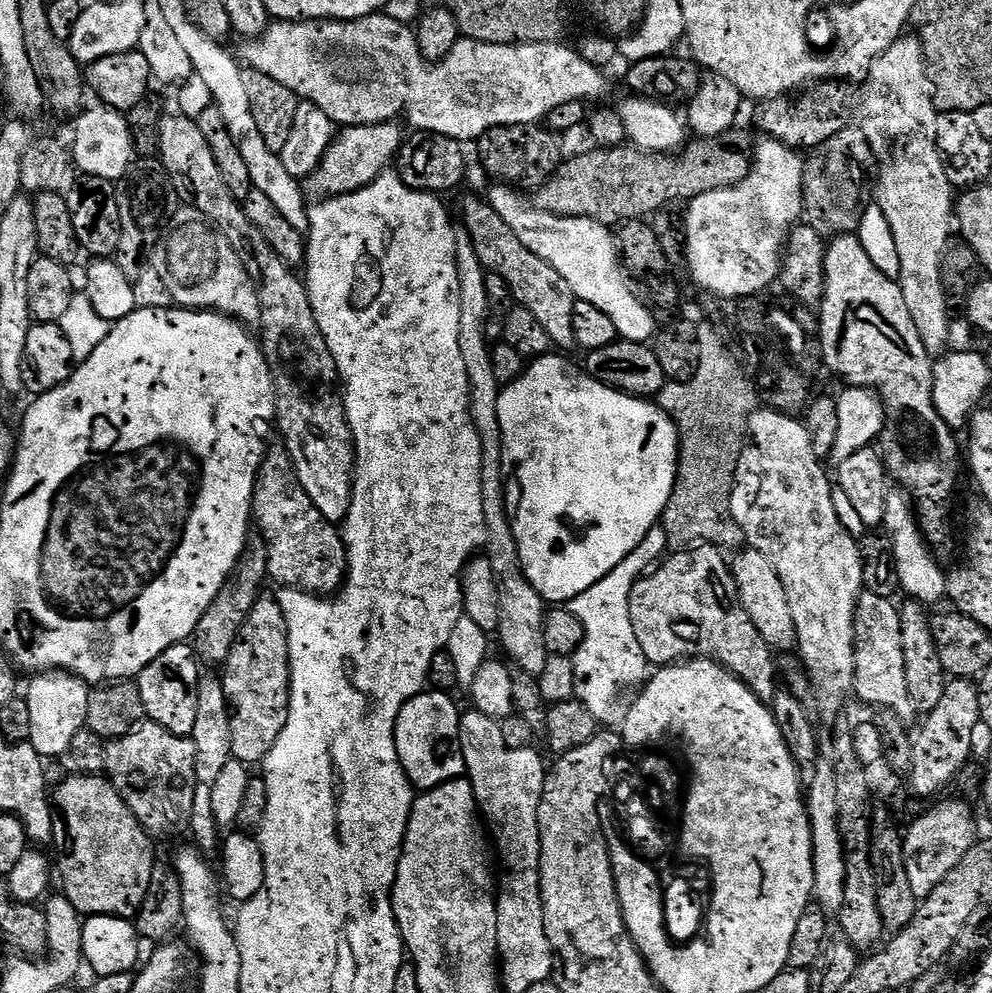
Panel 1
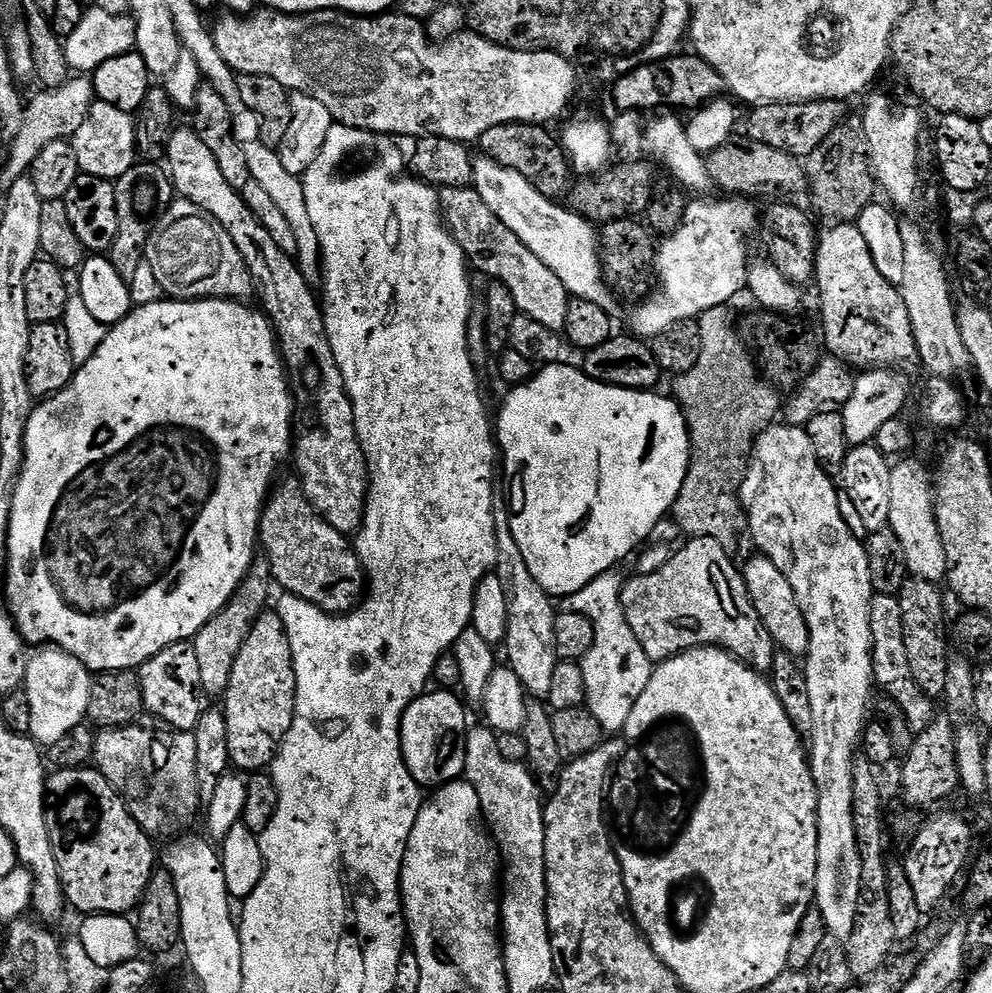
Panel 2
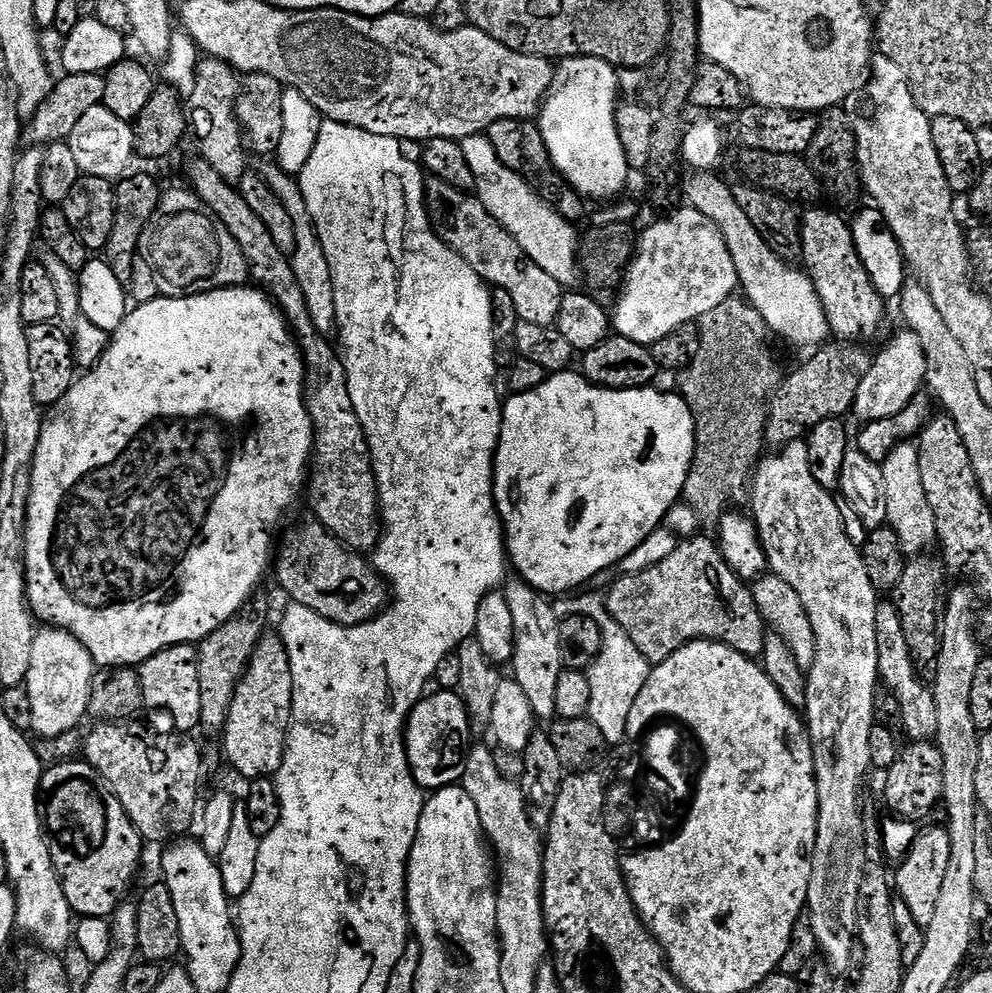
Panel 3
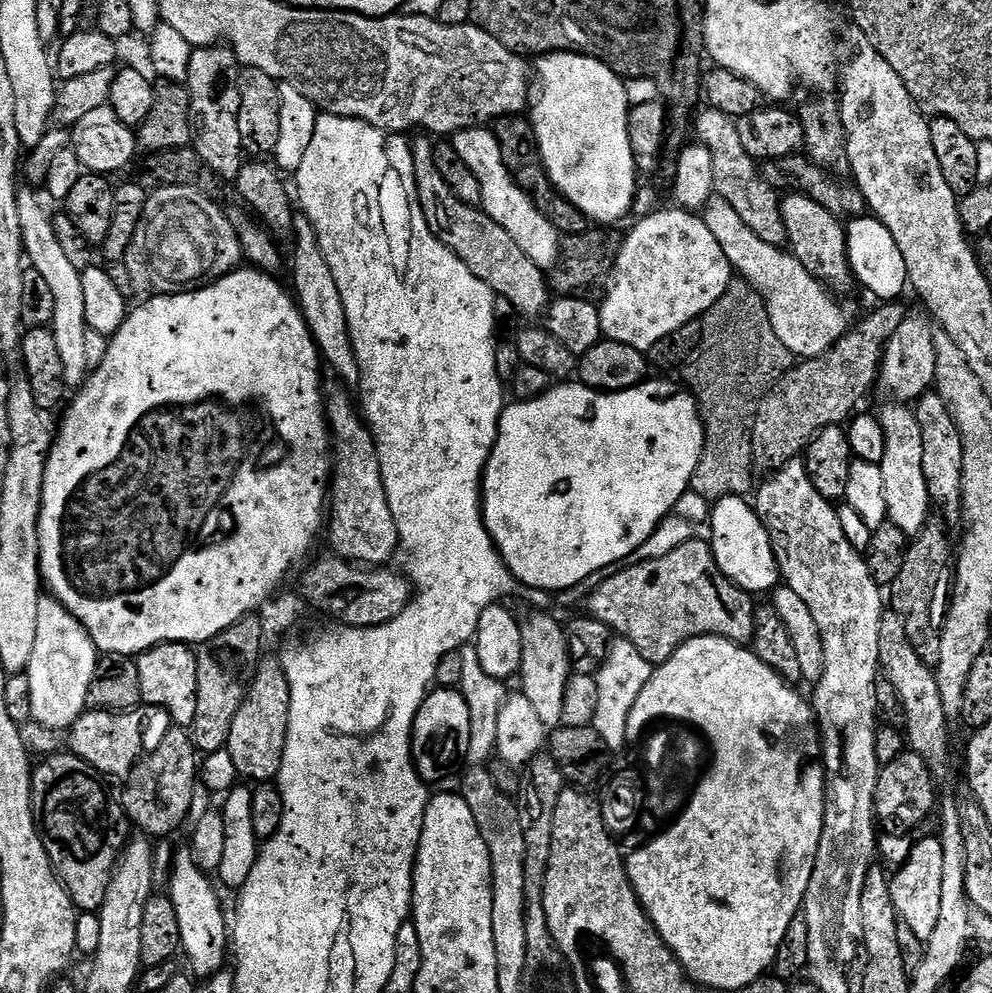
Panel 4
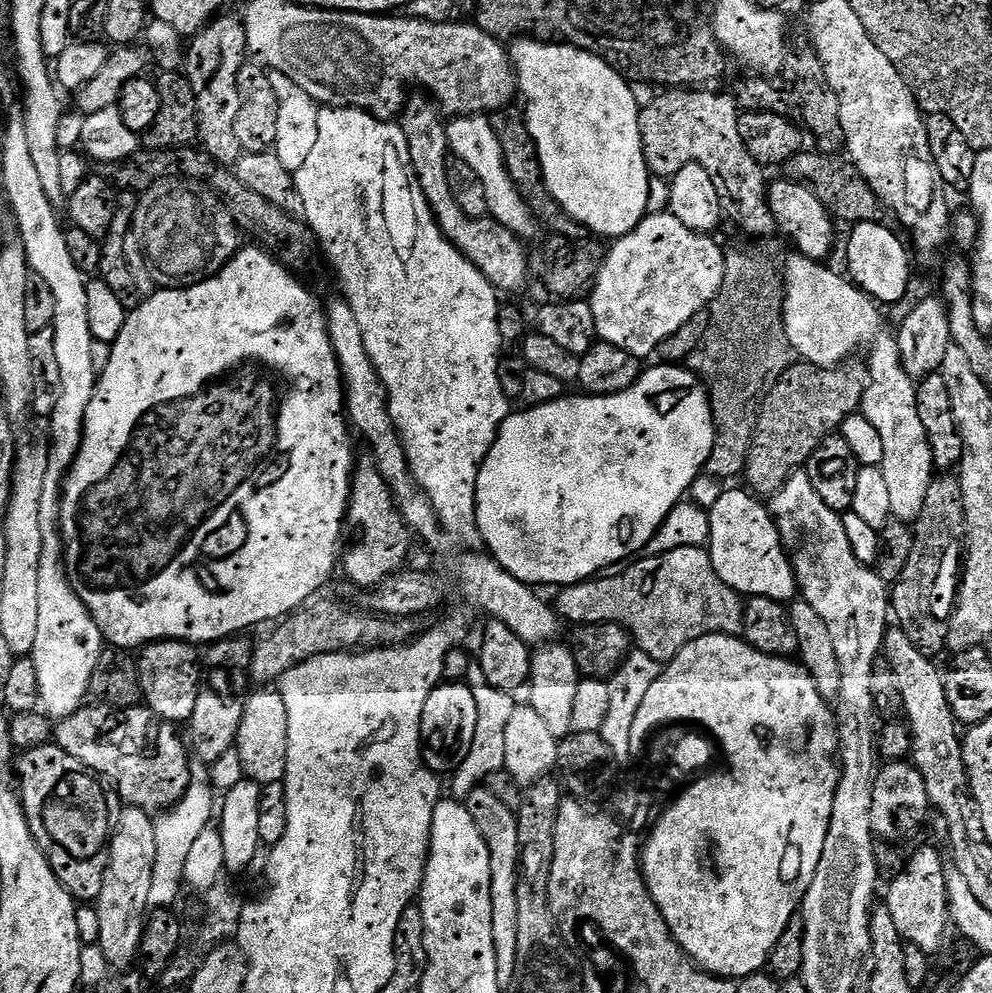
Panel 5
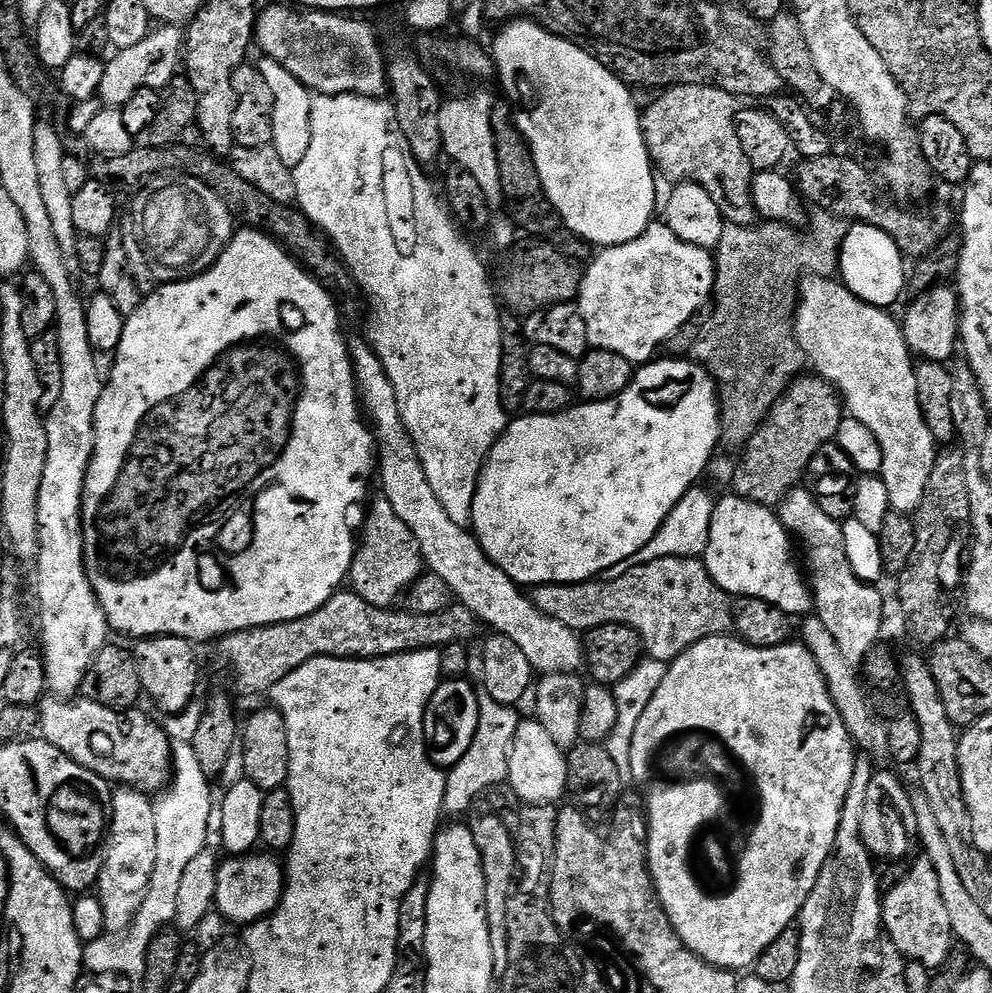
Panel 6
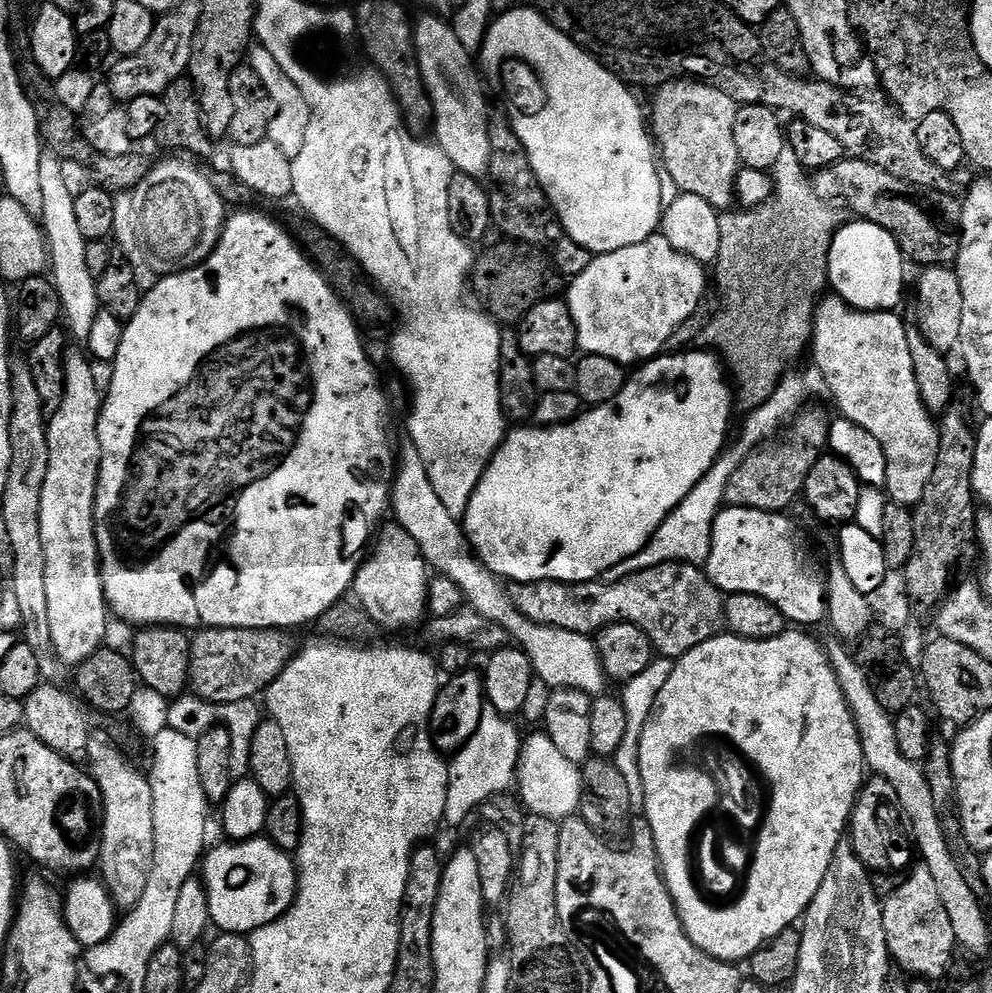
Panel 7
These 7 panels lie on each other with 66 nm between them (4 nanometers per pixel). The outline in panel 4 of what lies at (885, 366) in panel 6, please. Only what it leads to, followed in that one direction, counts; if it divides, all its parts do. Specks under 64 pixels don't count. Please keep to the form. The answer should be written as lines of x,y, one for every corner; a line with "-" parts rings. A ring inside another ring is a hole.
712,198
702,215
706,226
710,226
710,234
718,238
728,263
753,288
759,288
770,314
770,322
774,326
774,334
782,338
782,346
786,346
793,357
811,358
829,352
836,341
849,331
848,316
844,313
843,306
835,300
837,297
821,281
811,276
806,266
802,266
802,262
798,262
791,251
779,252
768,241
771,239
750,230
737,211
732,209
730,202
-
895,403
886,405
878,412
879,422
884,427
884,456
879,465
882,483
886,485
888,520
908,537
915,538
930,522
928,483
926,474
922,474
922,430
916,421
915,411
903,403

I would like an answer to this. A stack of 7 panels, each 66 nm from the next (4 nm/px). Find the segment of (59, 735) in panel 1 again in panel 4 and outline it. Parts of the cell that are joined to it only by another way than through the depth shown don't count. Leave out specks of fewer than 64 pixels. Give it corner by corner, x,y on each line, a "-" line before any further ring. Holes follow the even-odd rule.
41,595
38,602
38,642
26,675
30,678
32,720
42,726
71,729
89,707
88,691
98,663
98,653
90,634
51,595

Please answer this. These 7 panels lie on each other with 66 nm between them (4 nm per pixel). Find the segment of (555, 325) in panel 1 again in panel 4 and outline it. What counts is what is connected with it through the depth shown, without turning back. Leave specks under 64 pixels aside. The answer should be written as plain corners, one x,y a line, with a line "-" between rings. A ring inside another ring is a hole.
424,134
417,136
420,137
411,141
414,176
418,186
420,205
430,230
459,260
466,262
466,266
474,275
482,278
482,282
489,284
499,299
509,300
516,307
517,313
521,317
523,315
543,317
547,313
550,303
550,280
545,269
538,267
534,262
530,262
530,258
526,258
522,246
518,246
518,242
514,242
514,238
510,238
510,234
506,234
506,230
502,230
502,226
498,226
498,222
494,222
494,218
490,218
483,208
475,204
467,204
458,199
455,190
449,186
446,178
442,178
442,174
438,174
438,170
434,166
432,161
433,141

